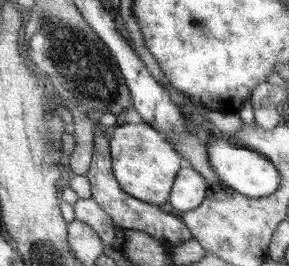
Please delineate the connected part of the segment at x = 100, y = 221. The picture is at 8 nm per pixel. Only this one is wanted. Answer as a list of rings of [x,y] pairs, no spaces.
[[[92,197],[77,199],[74,203],[74,210],[75,220],[88,224],[100,234],[105,244],[113,245],[115,231],[119,228]]]

